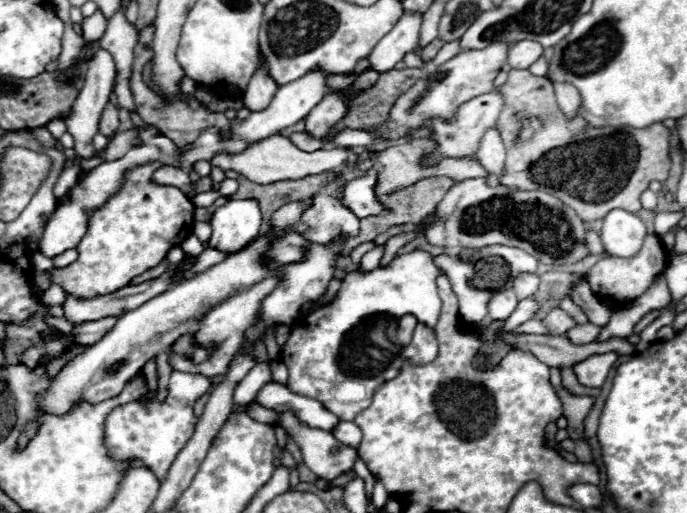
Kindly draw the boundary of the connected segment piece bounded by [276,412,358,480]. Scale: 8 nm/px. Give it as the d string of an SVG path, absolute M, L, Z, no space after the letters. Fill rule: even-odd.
M280 412L278 422L286 434L298 444L304 464L324 480L334 480L342 472L352 470L358 452L342 446L332 432L310 428L300 422L292 412Z

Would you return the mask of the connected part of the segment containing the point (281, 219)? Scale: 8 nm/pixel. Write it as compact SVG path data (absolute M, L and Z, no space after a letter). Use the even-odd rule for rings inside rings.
M302 200L302 202L290 202L280 210L276 210L272 216L274 232L284 232L288 228L294 228L296 220L300 220L300 212L304 212L306 206L308 206L308 200Z

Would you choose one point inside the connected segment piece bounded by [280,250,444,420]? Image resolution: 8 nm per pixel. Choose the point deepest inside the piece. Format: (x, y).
(339, 354)

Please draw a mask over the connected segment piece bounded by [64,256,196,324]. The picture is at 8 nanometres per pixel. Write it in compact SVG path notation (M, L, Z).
M184 256L184 260L182 260L180 264L170 266L160 278L150 280L150 282L144 282L144 284L140 284L140 286L132 286L132 284L130 284L130 286L126 286L126 288L120 288L120 290L116 290L116 292L112 292L112 294L104 294L104 296L76 298L76 296L72 296L72 294L66 294L66 300L64 300L64 316L66 316L72 324L82 324L82 322L90 322L90 320L108 318L108 316L122 316L124 312L130 312L130 310L142 306L144 302L152 300L154 296L158 296L158 294L166 292L168 288L172 288L172 286L176 284L176 282L174 282L174 276L176 276L178 272L184 272L184 274L190 272L190 268L194 266L194 262L196 262L196 258Z

